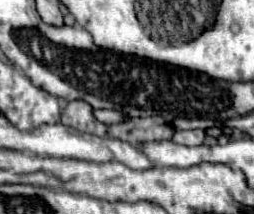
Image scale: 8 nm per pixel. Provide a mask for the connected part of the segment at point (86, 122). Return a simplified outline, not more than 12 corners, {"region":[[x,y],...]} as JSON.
{"region":[[73,100],[61,110],[61,124],[107,136],[107,124],[93,116],[91,104]]}

